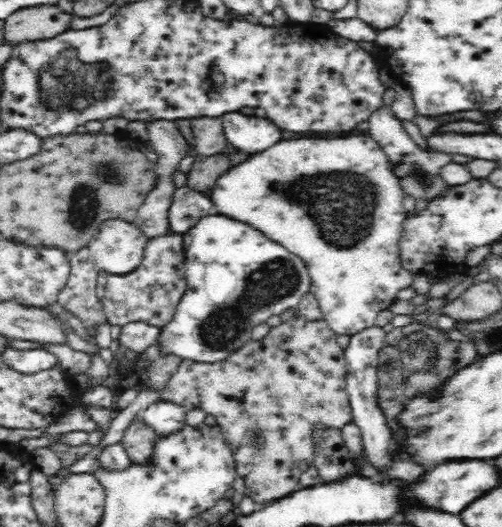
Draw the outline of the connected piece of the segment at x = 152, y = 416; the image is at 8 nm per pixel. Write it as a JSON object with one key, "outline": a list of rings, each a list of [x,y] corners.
{"outline":[[[163,399],[153,402],[140,413],[140,418],[153,426],[156,434],[168,434],[186,424],[187,408]]]}

